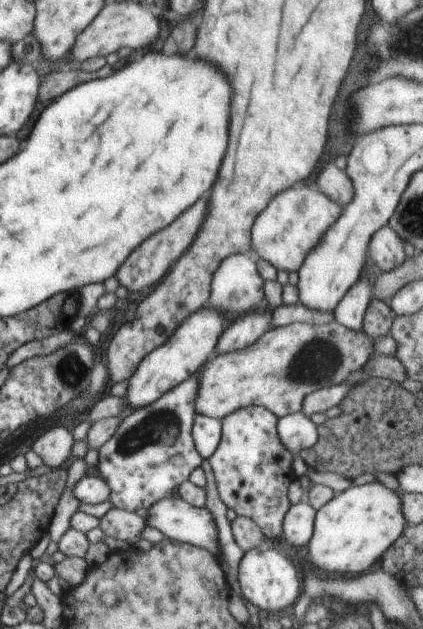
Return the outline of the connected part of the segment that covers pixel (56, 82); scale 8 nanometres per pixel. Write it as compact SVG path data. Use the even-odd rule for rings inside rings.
M106 66L98 72L92 72L92 74L81 72L78 67L68 70L68 72L52 72L46 75L42 84L40 84L38 101L44 104L44 102L50 102L54 98L58 99L62 94L66 94L72 88L82 84L80 82L88 82L88 80L94 80L94 78L104 78L108 74L112 74L110 66Z

